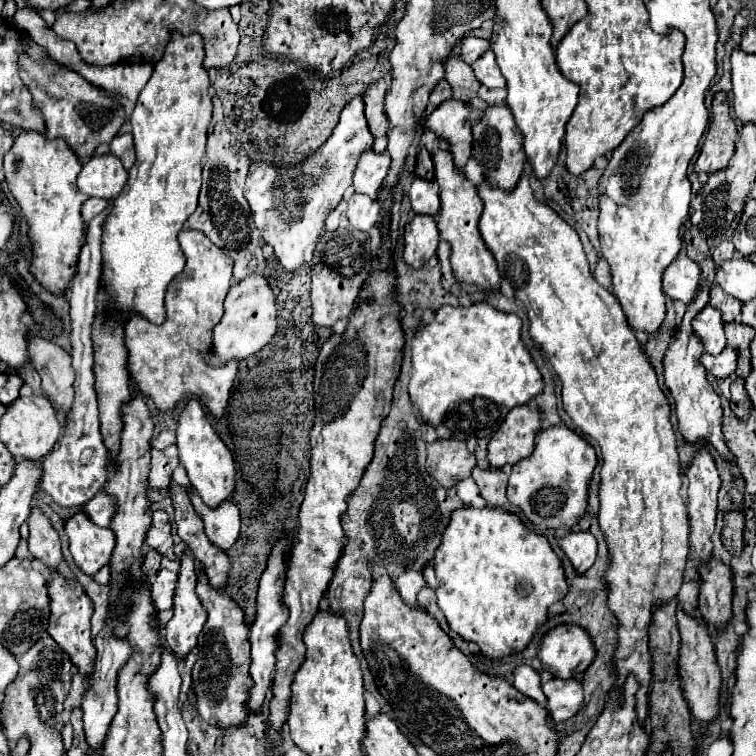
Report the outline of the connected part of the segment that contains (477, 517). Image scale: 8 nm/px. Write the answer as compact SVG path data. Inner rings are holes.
M463 508L453 512L453 520L445 530L441 548L435 556L437 574L437 604L443 610L449 628L467 642L475 642L485 658L501 660L523 652L537 630L547 624L551 604L563 600L569 586L561 560L553 552L549 540L537 532L527 530L519 516L503 512L501 508Z

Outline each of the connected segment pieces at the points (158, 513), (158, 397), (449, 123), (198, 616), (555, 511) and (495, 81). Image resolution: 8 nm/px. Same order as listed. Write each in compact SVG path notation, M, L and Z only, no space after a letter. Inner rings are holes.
M155 510L153 512L153 520L151 520L151 528L147 532L145 542L155 548L159 554L163 556L171 556L173 550L173 536L171 536L171 524L169 524L169 516L163 510Z
M181 230L179 244L187 258L185 268L197 268L185 282L185 270L171 282L165 294L167 318L163 324L151 324L141 314L129 316L125 322L125 346L129 352L129 376L135 386L153 398L157 408L171 412L183 398L199 398L215 416L221 416L229 390L237 374L237 362L225 368L209 368L201 352L209 350L211 328L221 320L224 301L232 286L233 260L217 248L199 230Z
M447 100L427 116L427 128L449 144L455 168L461 172L471 156L471 132L469 132L469 106L459 100Z
M183 554L173 598L173 618L165 626L165 640L179 658L185 658L195 648L197 636L207 620L207 614L195 594L195 584L195 562L189 554Z
M551 426L535 440L535 450L529 458L513 466L507 486L507 498L521 508L527 520L541 528L571 530L587 510L587 492L597 466L593 446L567 426Z
M493 50L485 52L485 56L481 56L481 60L477 60L473 64L473 72L475 72L477 80L481 84L485 84L487 88L505 88L505 78L503 78L501 70L497 68Z

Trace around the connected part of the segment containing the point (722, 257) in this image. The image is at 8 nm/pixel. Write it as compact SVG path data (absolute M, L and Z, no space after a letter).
M727 240L727 242L721 242L721 244L715 248L715 252L713 252L713 260L715 260L715 264L719 266L719 264L731 260L733 254L735 254L735 246L733 246L733 242Z

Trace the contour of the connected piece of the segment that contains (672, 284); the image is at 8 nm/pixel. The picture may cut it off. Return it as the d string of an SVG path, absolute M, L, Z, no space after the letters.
M679 258L665 270L663 292L673 300L691 304L693 298L697 296L699 282L701 282L699 266L691 258Z

